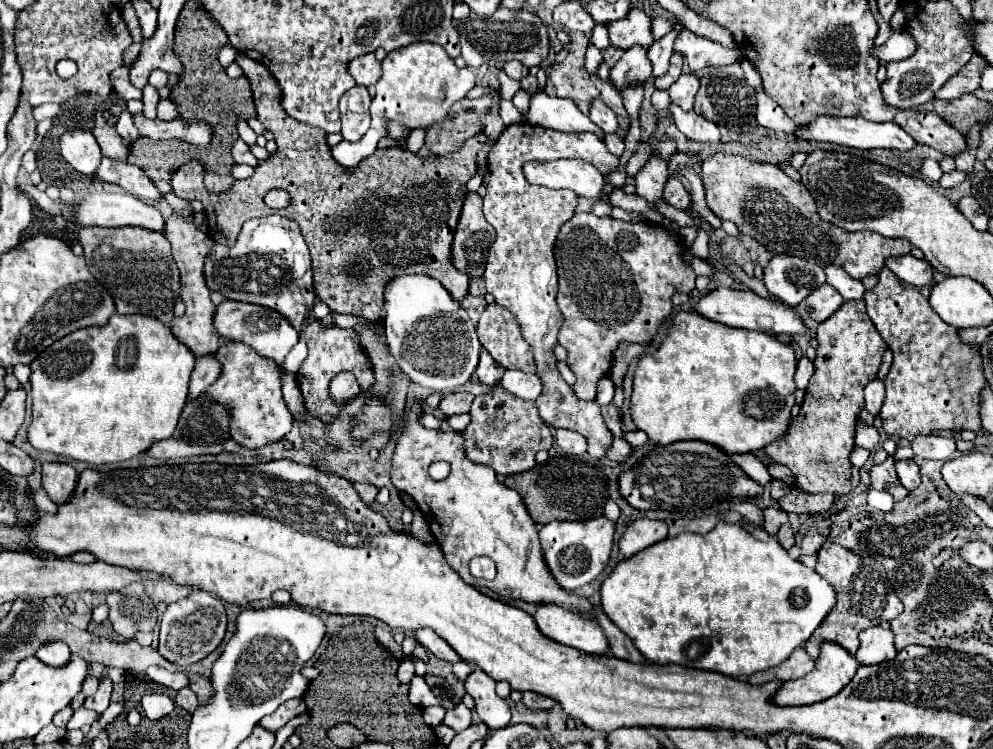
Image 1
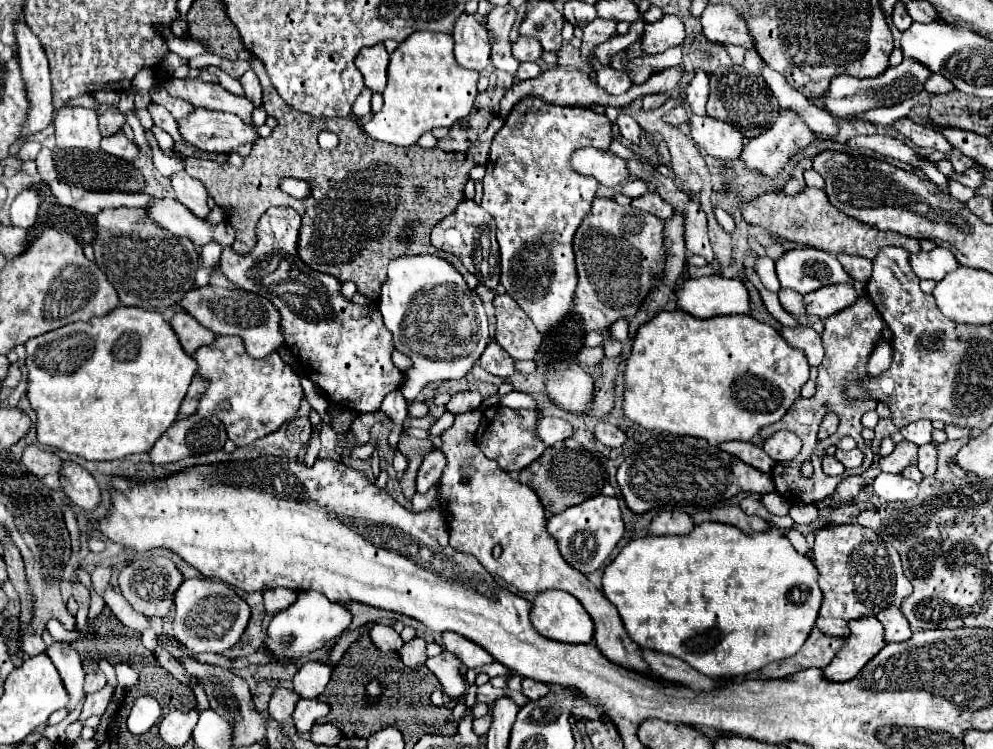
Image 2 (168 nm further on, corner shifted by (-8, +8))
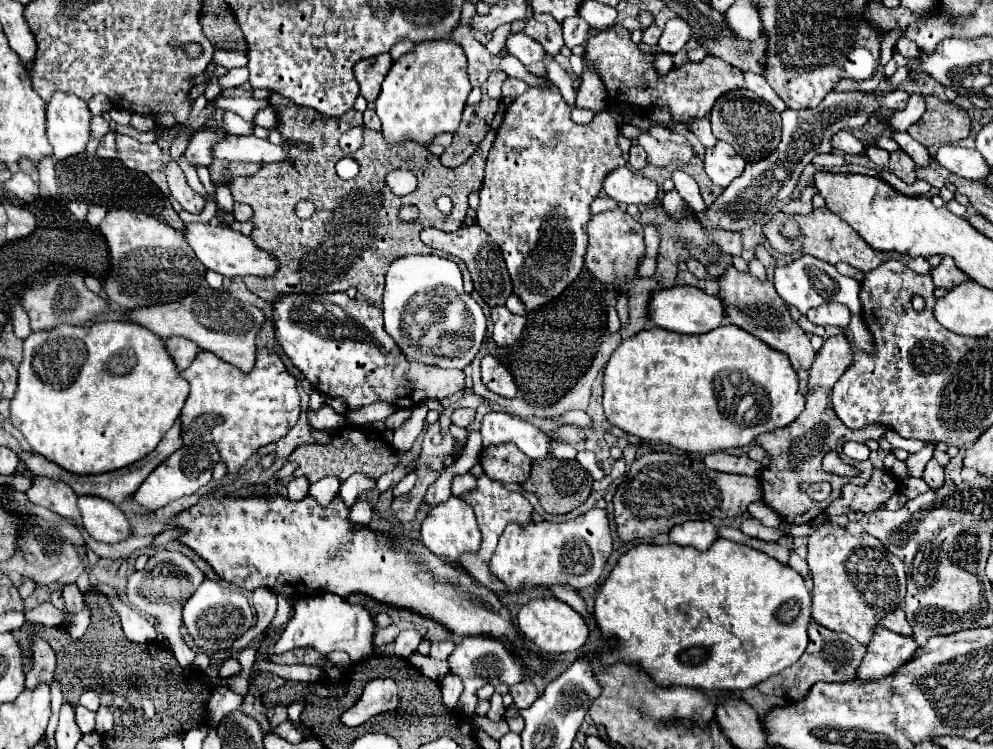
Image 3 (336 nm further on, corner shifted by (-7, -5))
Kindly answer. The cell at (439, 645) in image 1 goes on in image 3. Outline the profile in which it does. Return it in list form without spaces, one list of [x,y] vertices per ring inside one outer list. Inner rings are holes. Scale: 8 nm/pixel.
[[[476,636],[476,638],[464,638],[456,648],[454,652],[450,654],[448,658],[448,664],[450,664],[450,670],[454,674],[460,674],[462,682],[464,682],[464,692],[458,700],[458,706],[456,706],[456,712],[462,714],[462,716],[472,716],[474,714],[474,708],[476,708],[476,690],[482,688],[484,684],[518,684],[522,680],[526,680],[524,676],[524,668],[522,664],[518,662],[518,658],[500,642],[500,640],[494,640],[494,638],[488,638],[488,636]]]

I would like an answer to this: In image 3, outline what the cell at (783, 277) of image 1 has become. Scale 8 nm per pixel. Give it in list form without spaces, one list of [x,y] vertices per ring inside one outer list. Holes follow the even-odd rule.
[[[808,254],[792,260],[786,266],[776,266],[774,286],[776,286],[776,292],[780,294],[780,298],[786,300],[788,304],[796,306],[802,314],[806,314],[810,308],[816,308],[816,306],[826,304],[826,302],[846,304],[852,314],[862,312],[862,306],[860,306],[860,300],[858,300],[860,284],[854,278],[842,276],[836,270],[836,266],[832,266],[828,262],[822,262],[822,260],[818,260],[814,256],[808,256]]]

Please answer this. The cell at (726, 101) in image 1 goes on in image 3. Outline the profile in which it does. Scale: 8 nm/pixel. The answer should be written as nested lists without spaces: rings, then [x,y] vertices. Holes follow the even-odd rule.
[[[740,88],[724,94],[710,114],[712,132],[718,140],[728,142],[746,162],[760,162],[772,154],[780,142],[780,114],[754,92]]]

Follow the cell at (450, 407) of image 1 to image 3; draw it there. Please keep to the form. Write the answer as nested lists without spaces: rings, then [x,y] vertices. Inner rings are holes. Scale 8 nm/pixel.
[[[456,408],[452,412],[452,424],[466,428],[474,420],[474,416],[476,416],[476,410],[472,410],[472,408]]]

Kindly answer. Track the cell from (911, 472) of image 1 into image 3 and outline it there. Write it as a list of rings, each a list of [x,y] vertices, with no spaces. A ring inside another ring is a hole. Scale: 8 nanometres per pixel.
[[[932,458],[924,470],[924,482],[930,486],[930,488],[940,488],[944,484],[944,468]]]

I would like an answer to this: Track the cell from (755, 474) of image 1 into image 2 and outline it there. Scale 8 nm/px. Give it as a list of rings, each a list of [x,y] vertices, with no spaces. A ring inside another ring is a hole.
[[[727,441],[725,445],[719,445],[723,451],[739,457],[741,461],[749,463],[751,467],[763,471],[763,473],[771,473],[773,471],[773,459],[755,443],[741,443],[741,441]]]

